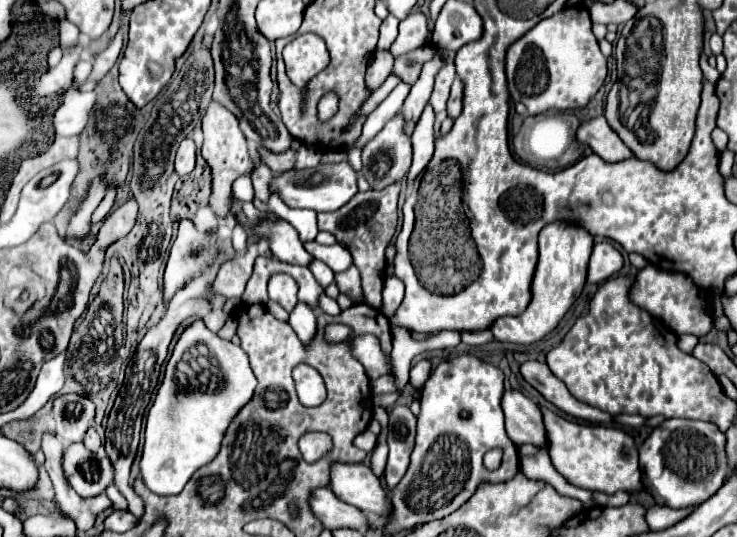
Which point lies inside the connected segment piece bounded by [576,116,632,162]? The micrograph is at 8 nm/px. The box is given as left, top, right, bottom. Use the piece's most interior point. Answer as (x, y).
(596, 133)

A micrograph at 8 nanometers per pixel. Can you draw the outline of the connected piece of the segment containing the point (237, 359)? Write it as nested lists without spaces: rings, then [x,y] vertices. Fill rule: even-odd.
[[[202,320],[186,326],[166,364],[164,380],[146,418],[146,442],[140,460],[140,472],[146,486],[156,494],[178,494],[188,478],[218,454],[230,420],[252,398],[254,388],[256,378],[248,364],[248,356],[240,346],[218,338],[218,334],[210,332]],[[190,378],[196,382],[196,390],[186,386]]]

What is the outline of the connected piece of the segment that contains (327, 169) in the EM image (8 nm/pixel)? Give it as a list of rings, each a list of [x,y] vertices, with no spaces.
[[[348,162],[340,164],[318,164],[314,168],[292,168],[286,172],[278,172],[272,176],[272,194],[278,192],[278,196],[284,200],[290,208],[312,208],[316,212],[332,212],[344,206],[356,192],[356,172],[350,168]]]

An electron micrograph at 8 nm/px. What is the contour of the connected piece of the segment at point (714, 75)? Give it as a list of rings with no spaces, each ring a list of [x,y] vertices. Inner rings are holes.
[[[702,52],[700,56],[700,68],[703,71],[703,75],[706,77],[706,79],[716,86],[716,83],[718,79],[720,78],[720,73],[716,70],[715,67],[712,67],[708,63],[708,57]]]

